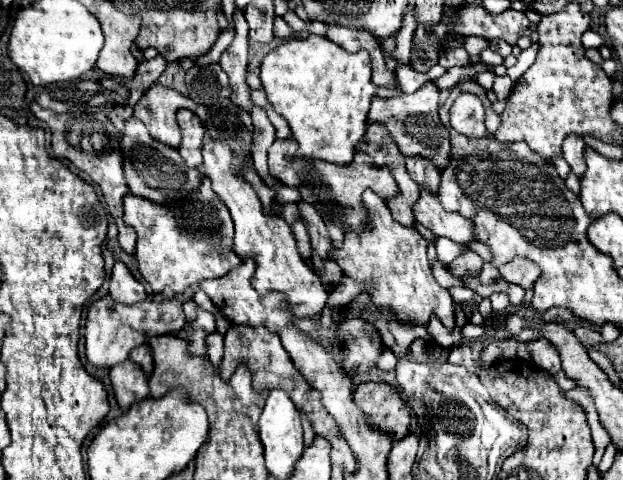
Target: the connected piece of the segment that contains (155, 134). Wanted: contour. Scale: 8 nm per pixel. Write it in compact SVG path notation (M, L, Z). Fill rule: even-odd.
M154 84L146 90L142 100L134 108L134 116L146 124L150 136L170 148L180 148L180 128L176 112L180 108L193 111L202 121L209 118L207 108L178 94L176 90Z

